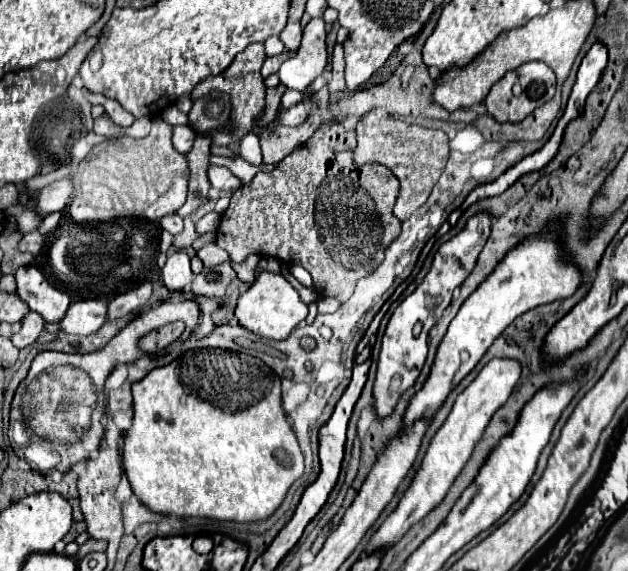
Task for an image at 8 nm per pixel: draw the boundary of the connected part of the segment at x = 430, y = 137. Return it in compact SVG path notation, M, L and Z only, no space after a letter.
M377 109L365 113L357 123L357 149L353 159L363 165L367 161L381 163L393 171L393 175L403 183L403 203L395 205L395 217L399 221L409 219L429 197L431 189L437 185L447 157L449 157L449 139L441 129L425 129L419 125L409 125L393 119L389 113Z

